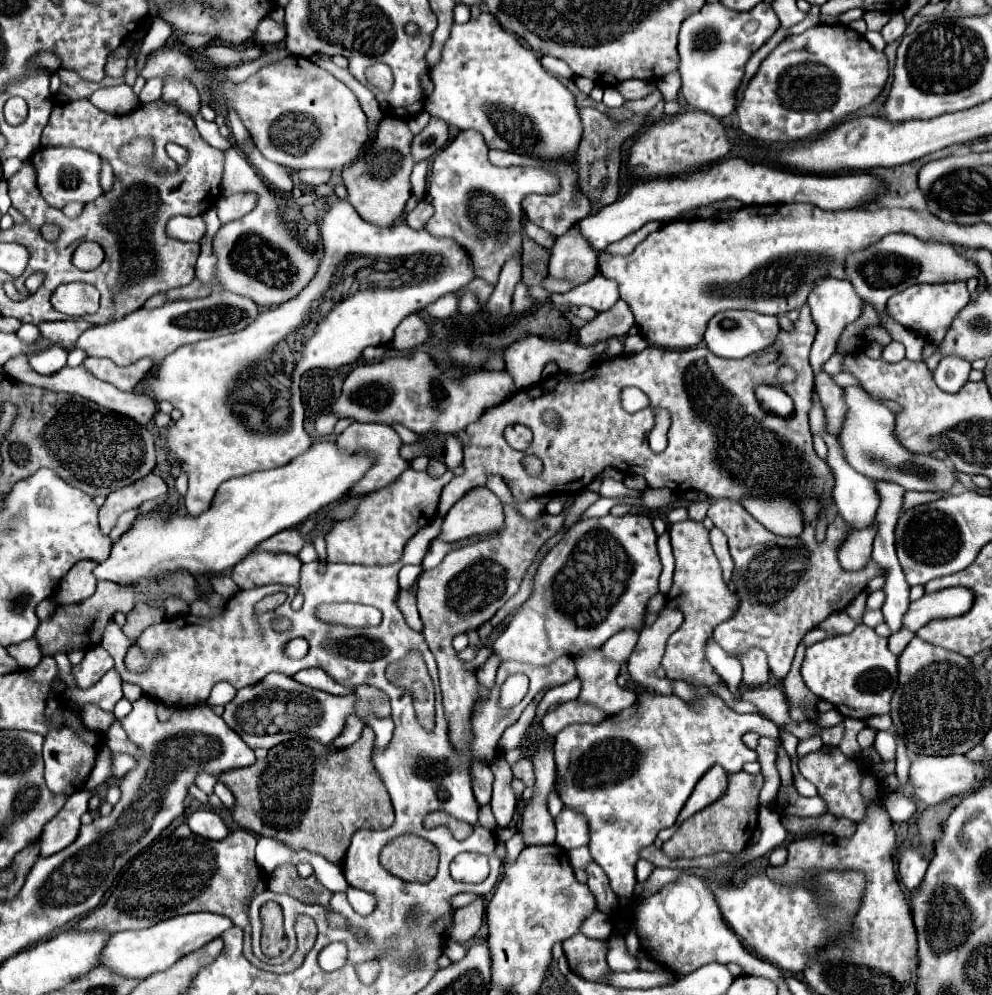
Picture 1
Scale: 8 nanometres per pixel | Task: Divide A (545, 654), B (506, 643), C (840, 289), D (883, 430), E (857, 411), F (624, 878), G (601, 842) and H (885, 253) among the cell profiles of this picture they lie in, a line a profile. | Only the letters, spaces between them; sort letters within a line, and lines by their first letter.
A B
C
D E
F G
H

